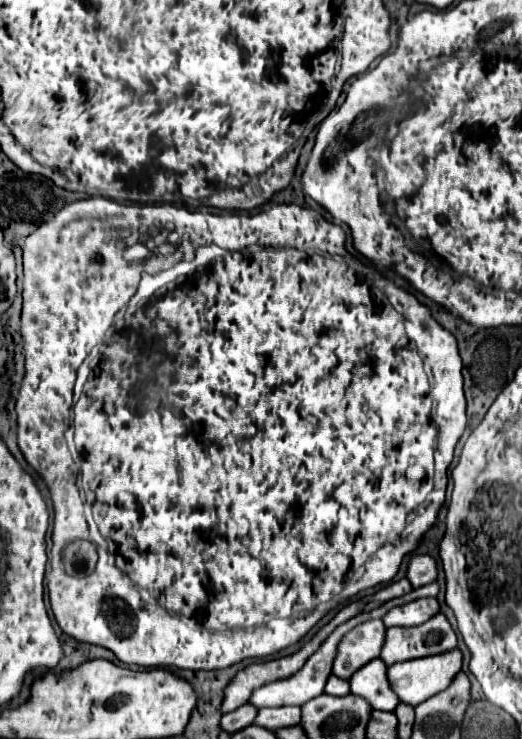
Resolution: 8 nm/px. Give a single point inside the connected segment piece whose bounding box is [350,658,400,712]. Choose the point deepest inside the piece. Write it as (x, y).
(370, 682)

